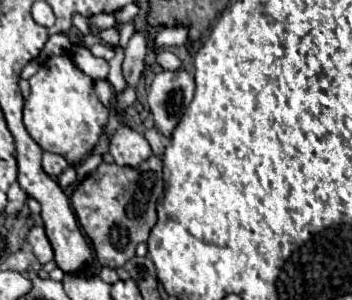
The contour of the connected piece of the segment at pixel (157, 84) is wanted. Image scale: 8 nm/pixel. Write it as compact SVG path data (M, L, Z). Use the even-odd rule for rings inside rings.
M186 70L156 74L148 92L148 104L154 116L154 126L166 138L170 138L172 130L180 122L192 96L194 78Z

